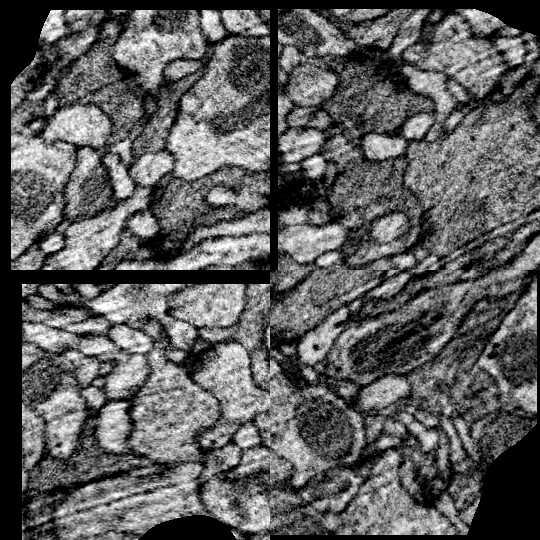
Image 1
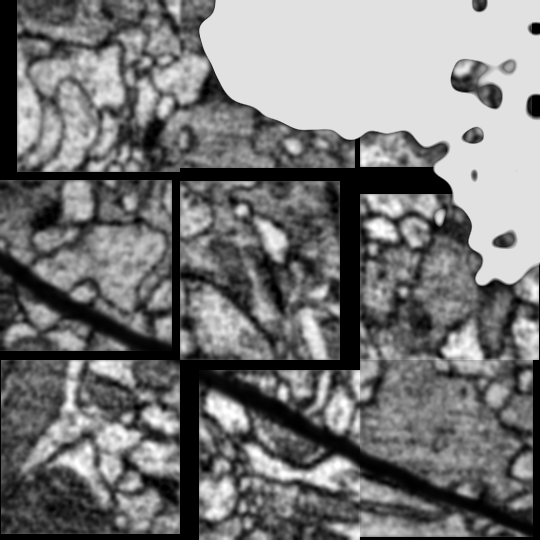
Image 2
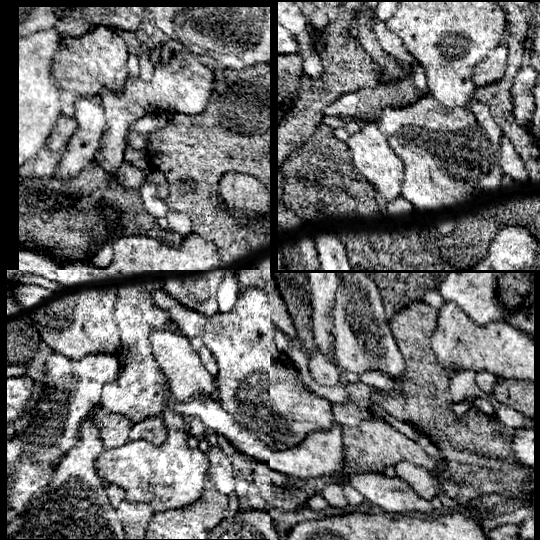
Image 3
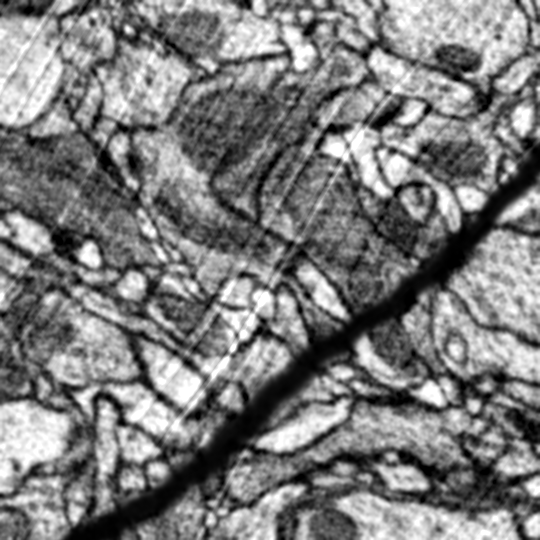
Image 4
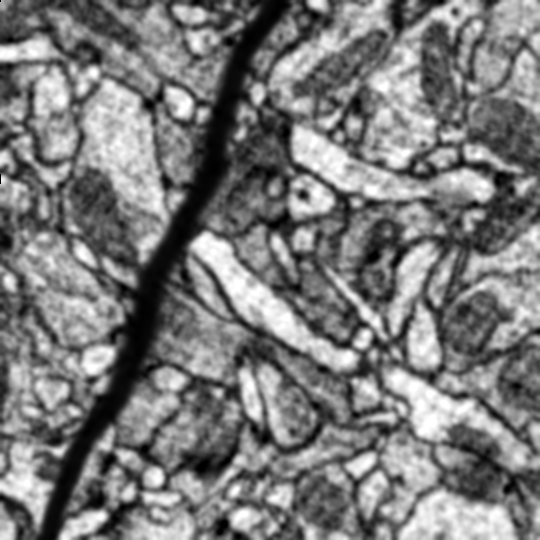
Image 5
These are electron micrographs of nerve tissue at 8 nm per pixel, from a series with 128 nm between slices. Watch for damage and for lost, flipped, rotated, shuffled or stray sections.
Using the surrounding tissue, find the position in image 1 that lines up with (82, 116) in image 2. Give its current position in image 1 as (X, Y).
(40, 367)

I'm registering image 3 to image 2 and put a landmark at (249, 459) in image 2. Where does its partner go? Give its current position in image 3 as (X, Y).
(227, 444)

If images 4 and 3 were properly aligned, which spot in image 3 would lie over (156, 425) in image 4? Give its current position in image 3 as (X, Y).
(144, 381)

